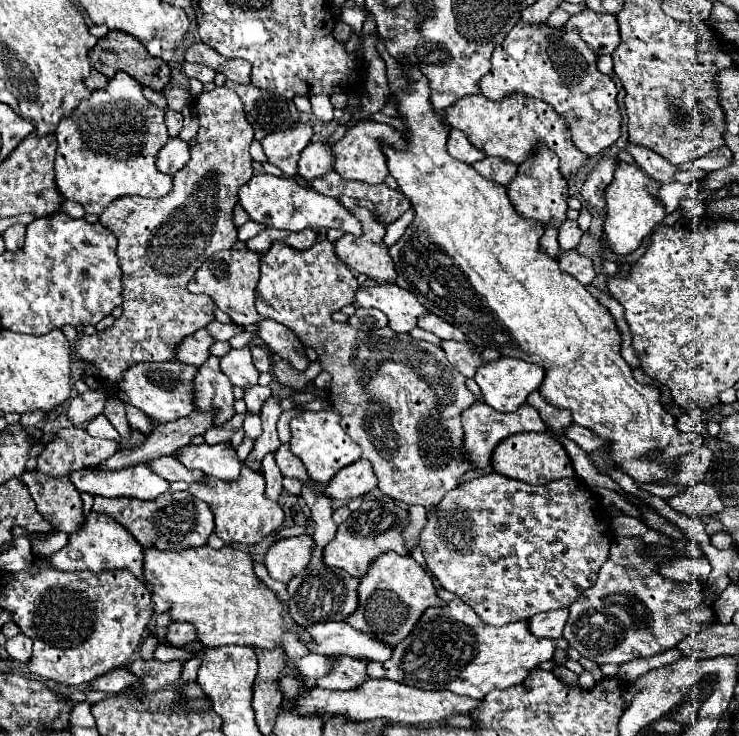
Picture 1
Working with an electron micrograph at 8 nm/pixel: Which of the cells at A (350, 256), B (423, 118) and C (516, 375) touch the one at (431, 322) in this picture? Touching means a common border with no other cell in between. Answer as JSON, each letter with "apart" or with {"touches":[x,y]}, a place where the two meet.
{"A":"apart","B":{"touches":[450,324]},"C":"apart"}

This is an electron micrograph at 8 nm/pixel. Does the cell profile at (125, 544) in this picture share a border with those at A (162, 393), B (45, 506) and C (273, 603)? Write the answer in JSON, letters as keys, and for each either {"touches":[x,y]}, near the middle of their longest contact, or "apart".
{"A":"apart","B":{"touches":[80,529]},"C":{"touches":[143,566]}}

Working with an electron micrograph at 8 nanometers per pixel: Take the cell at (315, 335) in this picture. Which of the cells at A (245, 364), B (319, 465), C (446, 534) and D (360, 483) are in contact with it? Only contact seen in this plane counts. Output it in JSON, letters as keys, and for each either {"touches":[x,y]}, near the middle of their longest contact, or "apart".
{"A":"apart","B":{"touches":[347,432]},"C":{"touches":[446,493]},"D":{"touches":[372,468]}}

